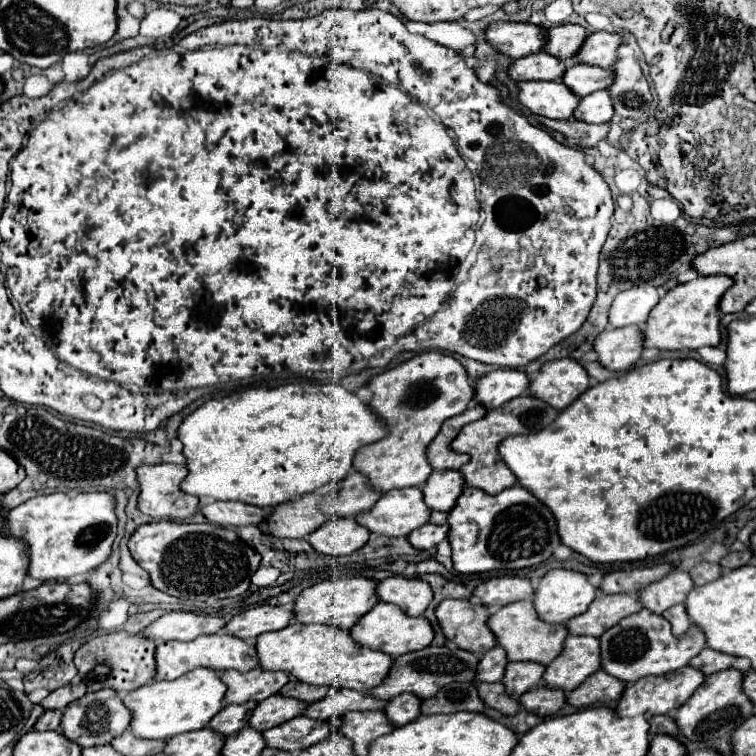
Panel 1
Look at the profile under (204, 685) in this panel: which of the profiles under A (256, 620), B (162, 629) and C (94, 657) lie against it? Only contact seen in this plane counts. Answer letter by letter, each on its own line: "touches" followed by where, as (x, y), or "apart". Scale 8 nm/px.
A: apart
B: apart
C: touches (138, 687)

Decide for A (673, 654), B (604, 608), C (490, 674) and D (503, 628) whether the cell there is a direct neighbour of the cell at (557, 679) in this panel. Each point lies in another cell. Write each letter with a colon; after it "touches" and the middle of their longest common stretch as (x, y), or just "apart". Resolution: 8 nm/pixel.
A: touches (598, 652)
B: touches (583, 635)
C: apart
D: touches (558, 653)

